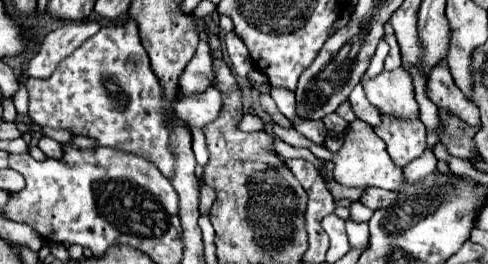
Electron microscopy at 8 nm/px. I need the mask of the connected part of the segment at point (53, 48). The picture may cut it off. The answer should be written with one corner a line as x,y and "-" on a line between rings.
75,22
49,32
43,38
37,54
29,60
29,76
49,78
59,62
71,56
71,52
79,48
87,38
91,38
97,30
97,22

